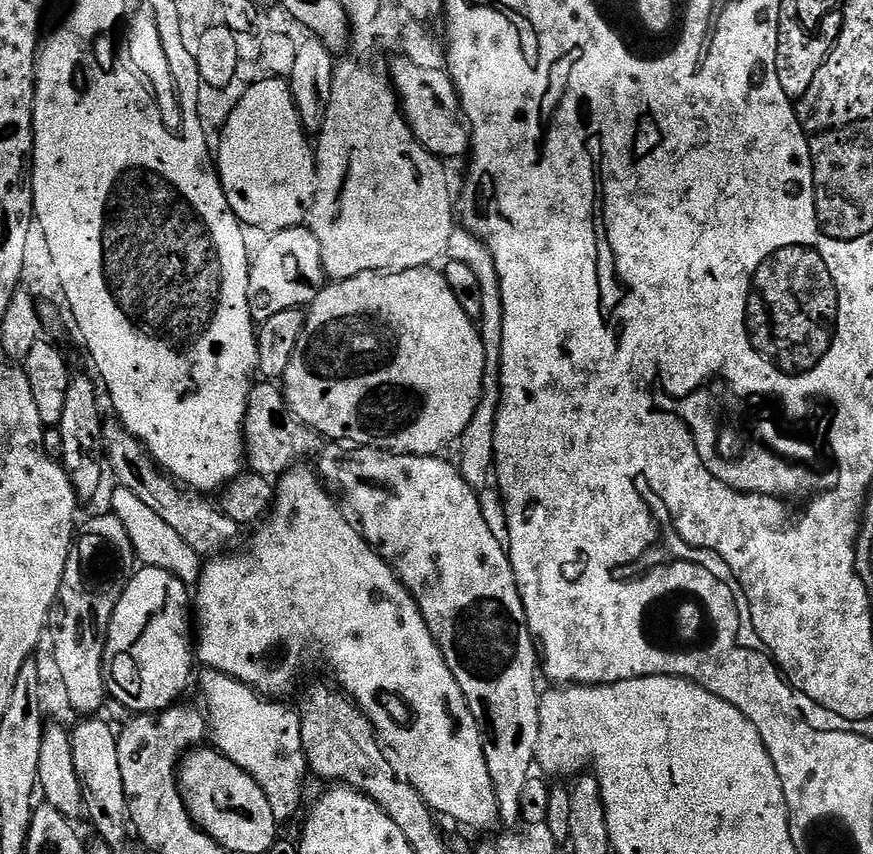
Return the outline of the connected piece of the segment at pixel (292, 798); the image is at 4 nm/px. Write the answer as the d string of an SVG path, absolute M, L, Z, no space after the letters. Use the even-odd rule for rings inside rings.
M211 670L201 673L198 684L200 680L211 743L221 755L254 778L270 802L274 818L285 822L295 814L304 796L306 761L299 711L295 707L287 708L284 705L287 703L261 696L249 684L238 682L233 676Z

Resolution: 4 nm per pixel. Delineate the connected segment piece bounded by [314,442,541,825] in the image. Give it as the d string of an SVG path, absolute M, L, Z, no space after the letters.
M328 442L325 445L325 448L316 456L316 464L314 463L315 471L322 477L325 485L331 486L333 489L340 488L340 492L338 491L339 499L342 501L343 507L354 517L355 523L362 529L365 542L384 561L392 566L394 571L396 571L396 577L407 586L408 593L416 600L416 605L420 608L420 613L424 615L424 621L430 630L430 634L434 637L436 645L442 650L442 654L446 658L446 666L450 666L450 674L454 674L454 678L464 695L464 701L470 706L470 714L474 714L474 718L480 723L483 735L490 741L485 743L484 753L486 754L486 762L490 770L496 801L500 807L500 820L503 823L517 823L519 825L522 820L520 815L522 790L530 778L531 772L528 771L534 768L536 764L541 693L539 691L536 692L538 645L532 639L528 629L526 610L522 606L522 598L516 585L507 547L500 544L498 538L494 538L494 534L490 534L490 526L486 526L486 518L482 518L480 513L480 498L477 489L472 488L463 480L463 475L455 463L447 464L446 461L440 460L444 458L441 458L439 455L406 456L403 452L383 452L377 448L361 448L359 446L353 447L351 449L352 453L348 453L347 450L349 451L349 449L341 446L339 443Z

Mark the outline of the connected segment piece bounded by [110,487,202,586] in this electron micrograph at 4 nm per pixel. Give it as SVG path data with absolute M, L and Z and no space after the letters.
M117 487L115 491L110 512L118 518L118 522L122 522L122 526L126 526L126 534L130 534L137 561L149 568L166 570L174 574L185 586L195 585L200 578L202 557L194 550L190 550L190 546L182 542L182 537L166 522L162 522L162 518L158 518L158 514L154 514L154 510L150 510L150 506L146 506L146 502L138 498L138 494L130 494L130 490L121 487Z

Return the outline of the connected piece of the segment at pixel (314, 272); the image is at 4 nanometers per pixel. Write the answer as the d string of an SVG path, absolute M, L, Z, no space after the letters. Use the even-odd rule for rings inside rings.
M306 226L273 232L250 260L248 305L253 321L263 322L274 314L291 308L307 309L324 289L326 277L318 238Z

